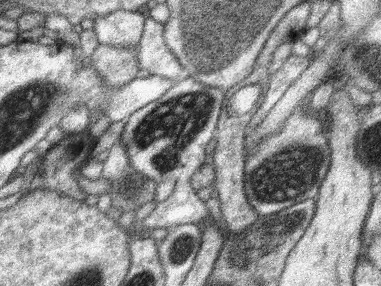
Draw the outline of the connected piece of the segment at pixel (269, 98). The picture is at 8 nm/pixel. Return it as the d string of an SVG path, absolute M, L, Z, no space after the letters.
M289 56L283 66L271 76L269 80L269 86L267 86L267 92L265 92L265 98L261 100L257 112L251 116L251 122L247 124L247 130L251 130L253 126L257 126L265 116L267 112L281 100L281 96L287 92L287 88L297 80L297 76L313 62L313 56L309 58L297 58L297 56Z

